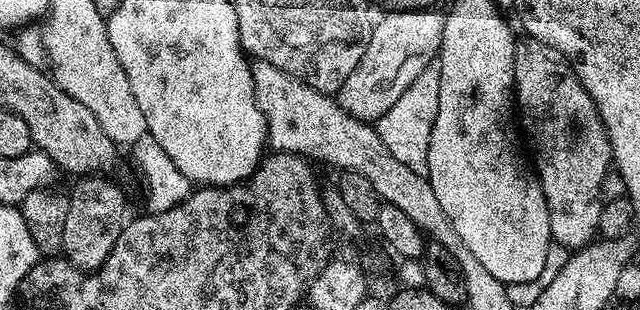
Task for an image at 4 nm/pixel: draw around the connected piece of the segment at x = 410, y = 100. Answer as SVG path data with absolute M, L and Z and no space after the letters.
M435 67L427 68L410 86L410 90L406 90L406 94L402 94L402 98L398 98L398 102L394 102L394 106L390 106L390 110L386 110L386 114L382 114L382 118L375 121L374 124L376 133L382 138L386 150L390 150L390 154L394 154L394 158L398 158L398 162L402 162L402 166L410 166L410 170L415 172L427 173L428 170L430 134L434 130L434 118L438 118L439 81L439 71Z

